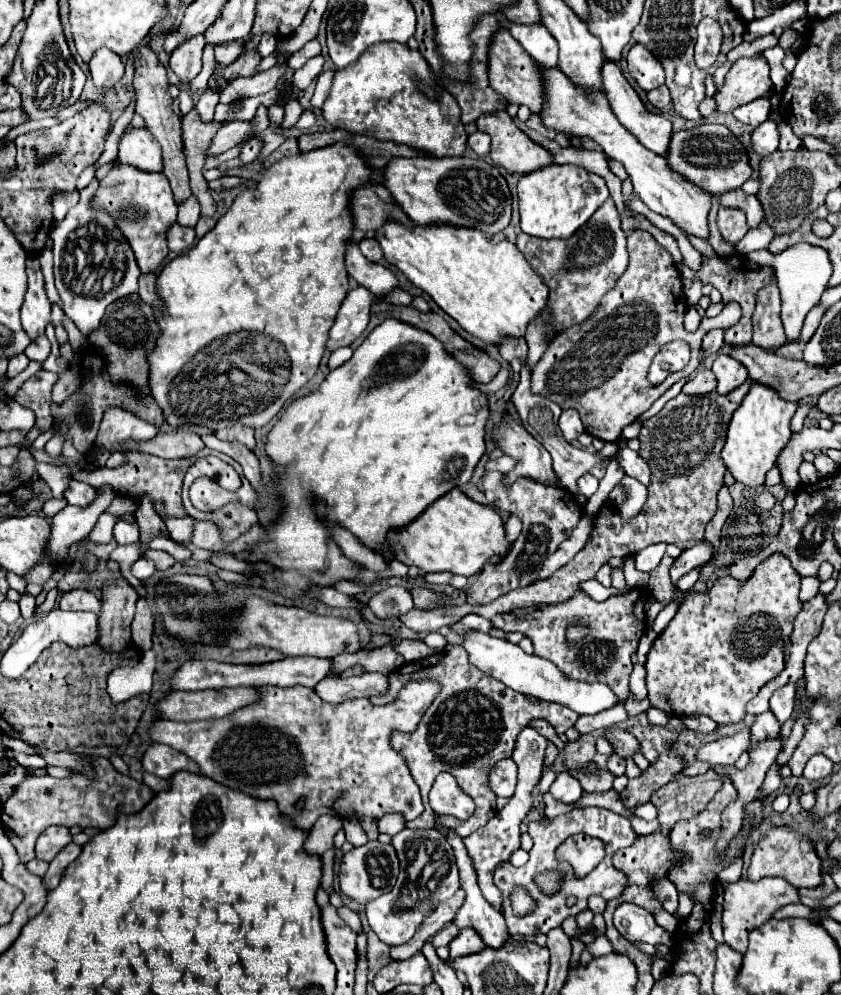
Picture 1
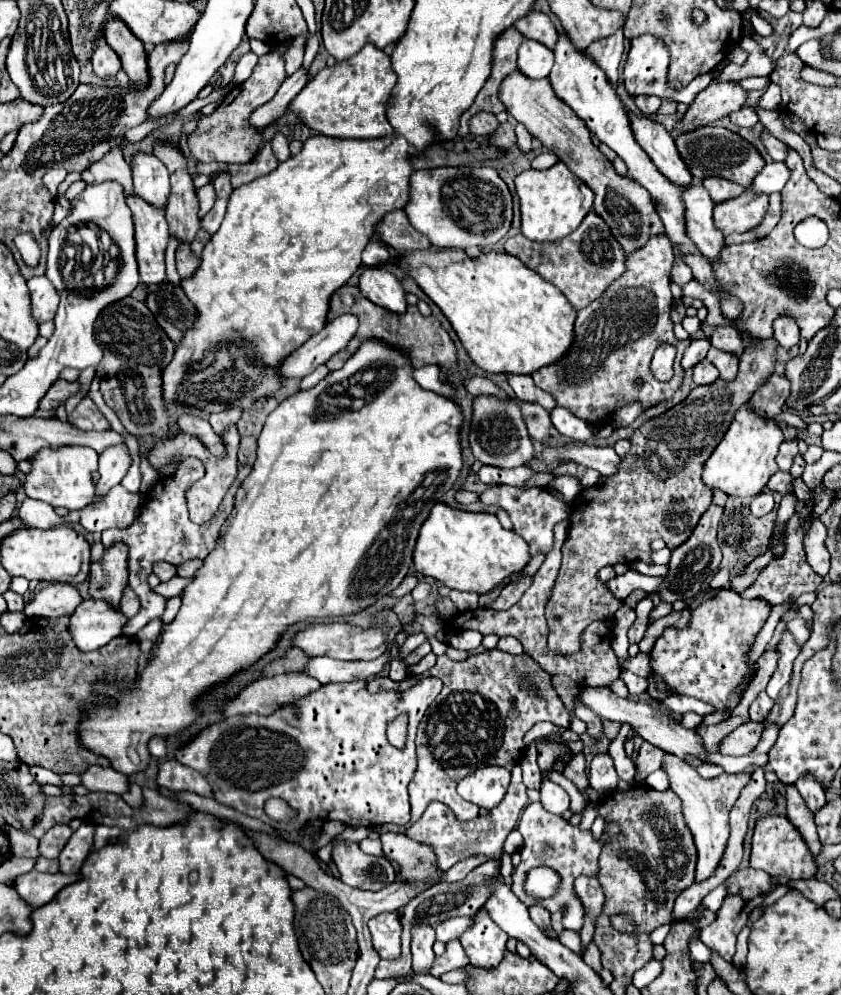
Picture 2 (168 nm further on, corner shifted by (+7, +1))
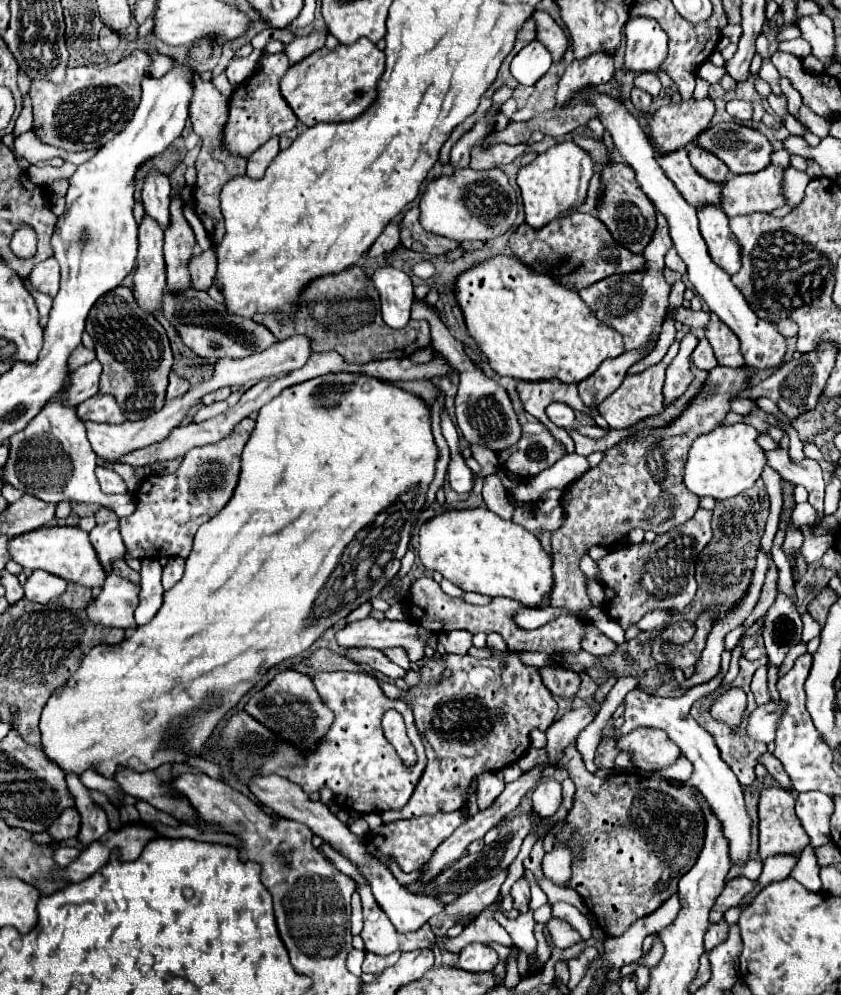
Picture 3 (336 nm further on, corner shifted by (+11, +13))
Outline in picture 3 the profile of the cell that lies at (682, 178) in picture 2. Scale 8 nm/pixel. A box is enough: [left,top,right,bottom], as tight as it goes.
[657,147,723,207]

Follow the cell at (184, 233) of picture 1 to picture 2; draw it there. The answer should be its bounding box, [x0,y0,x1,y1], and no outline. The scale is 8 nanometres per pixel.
[177,243,201,279]

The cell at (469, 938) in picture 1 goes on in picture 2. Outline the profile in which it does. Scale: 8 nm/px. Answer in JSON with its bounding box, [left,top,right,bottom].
[429,939,469,977]

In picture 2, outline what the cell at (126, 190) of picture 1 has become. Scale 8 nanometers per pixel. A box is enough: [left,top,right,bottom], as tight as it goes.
[127,195,169,285]

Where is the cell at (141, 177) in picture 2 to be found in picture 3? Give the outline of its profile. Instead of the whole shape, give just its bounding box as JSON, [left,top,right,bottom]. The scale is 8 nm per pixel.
[141,169,171,229]

